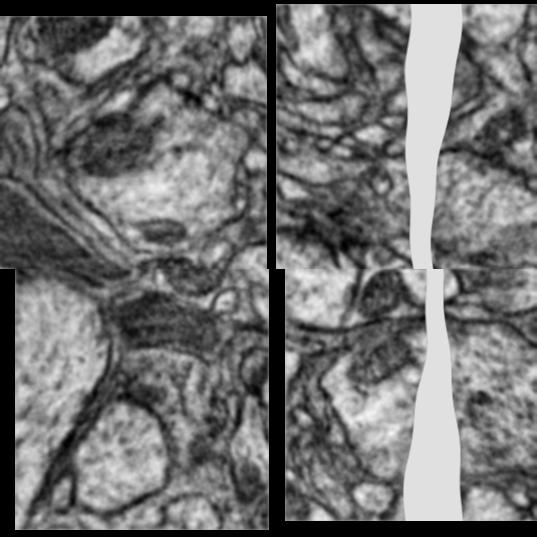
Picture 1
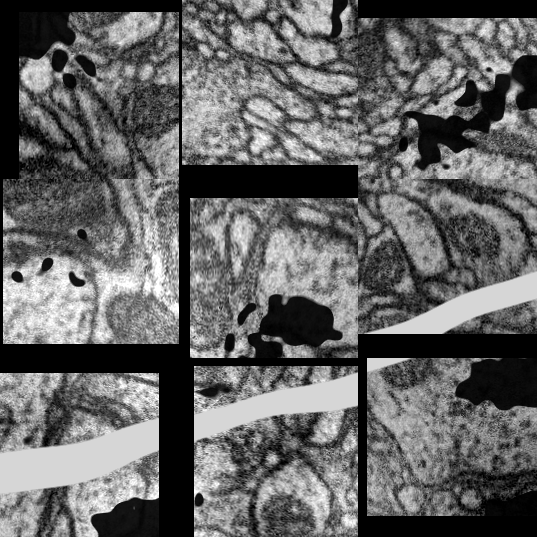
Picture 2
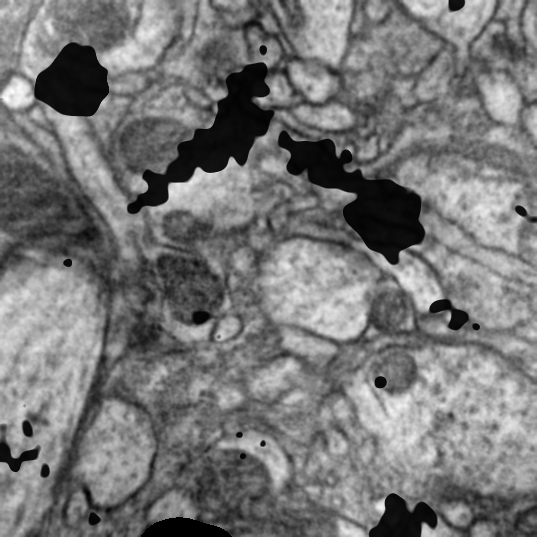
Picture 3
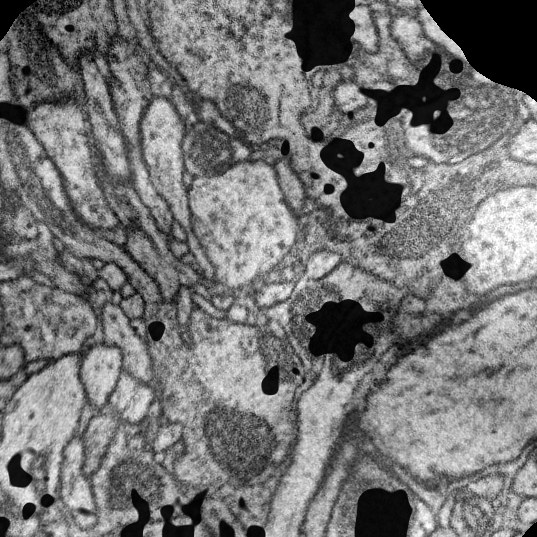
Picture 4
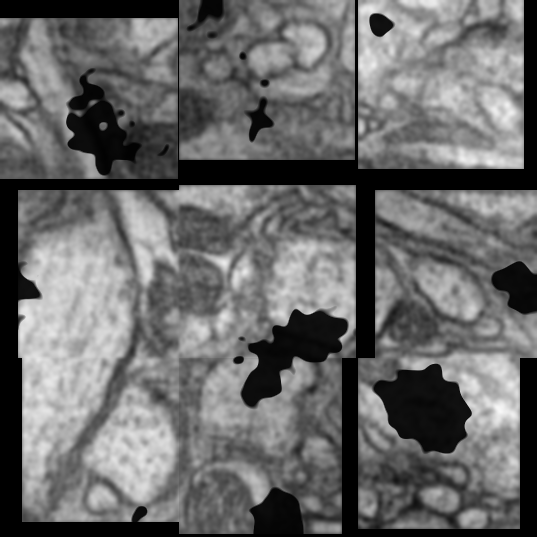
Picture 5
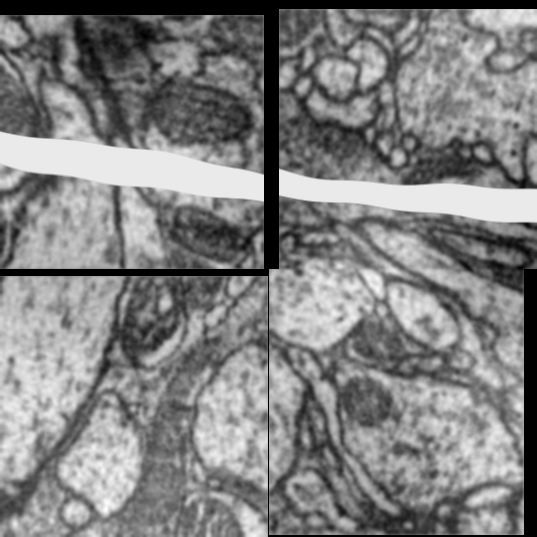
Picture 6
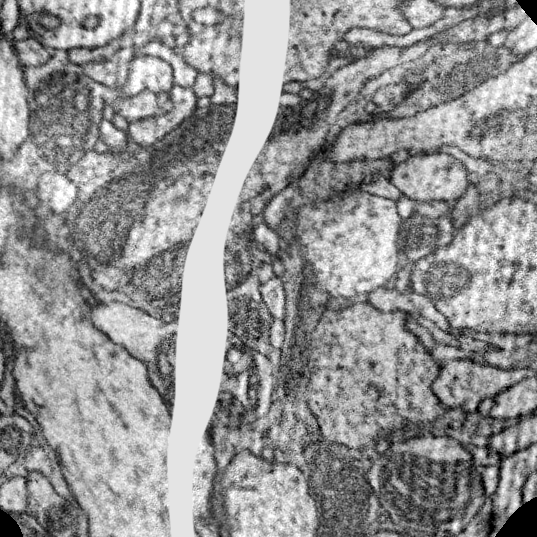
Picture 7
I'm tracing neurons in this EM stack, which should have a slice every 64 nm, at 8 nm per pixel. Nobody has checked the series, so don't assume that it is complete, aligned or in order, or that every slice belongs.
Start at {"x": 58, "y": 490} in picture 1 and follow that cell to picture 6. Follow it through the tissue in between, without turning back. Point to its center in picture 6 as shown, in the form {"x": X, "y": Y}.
{"x": 77, "y": 513}

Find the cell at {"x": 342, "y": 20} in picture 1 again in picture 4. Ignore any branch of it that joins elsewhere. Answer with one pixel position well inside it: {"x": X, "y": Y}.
{"x": 8, "y": 361}

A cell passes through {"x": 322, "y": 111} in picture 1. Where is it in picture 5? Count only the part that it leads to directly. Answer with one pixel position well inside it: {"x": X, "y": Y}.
{"x": 299, "y": 86}

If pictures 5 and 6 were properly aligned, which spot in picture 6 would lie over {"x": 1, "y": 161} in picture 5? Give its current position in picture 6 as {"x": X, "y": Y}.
{"x": 0, "y": 97}

